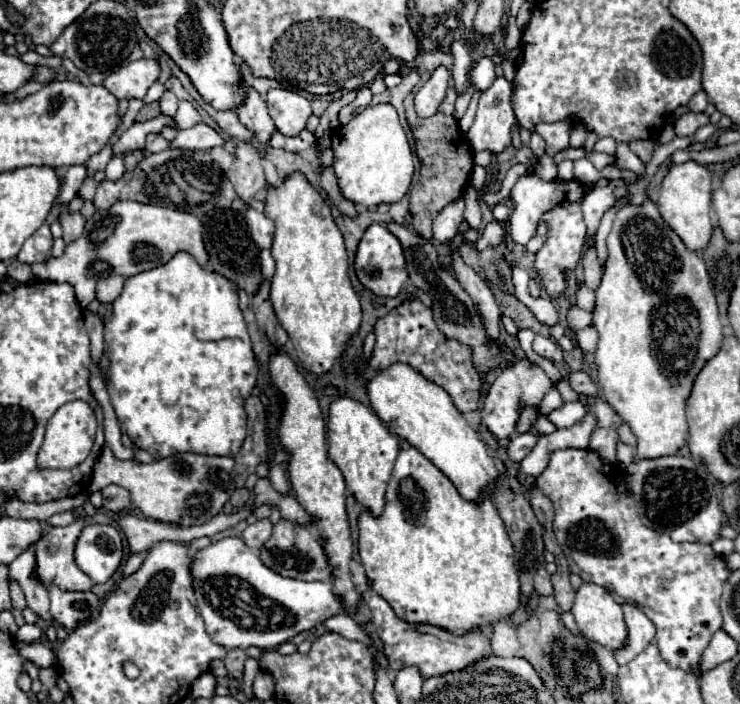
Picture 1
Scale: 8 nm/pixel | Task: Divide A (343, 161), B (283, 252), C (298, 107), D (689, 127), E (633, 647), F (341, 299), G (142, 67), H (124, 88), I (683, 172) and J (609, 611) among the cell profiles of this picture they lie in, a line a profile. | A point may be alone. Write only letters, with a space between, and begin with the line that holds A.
A
B F
C
D
E
G H
I
J

